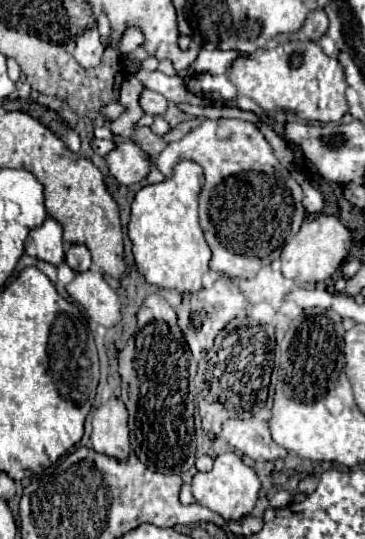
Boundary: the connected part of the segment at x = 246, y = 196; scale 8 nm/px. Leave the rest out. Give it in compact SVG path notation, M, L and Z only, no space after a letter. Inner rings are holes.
M204 119L180 141L170 143L160 153L156 167L164 177L170 177L174 163L182 159L192 159L204 169L206 183L200 195L200 225L212 249L210 269L224 273L226 277L254 277L264 265L272 263L280 255L280 249L298 233L298 227L306 217L302 205L302 187L294 181L290 171L278 163L260 129L242 119Z

